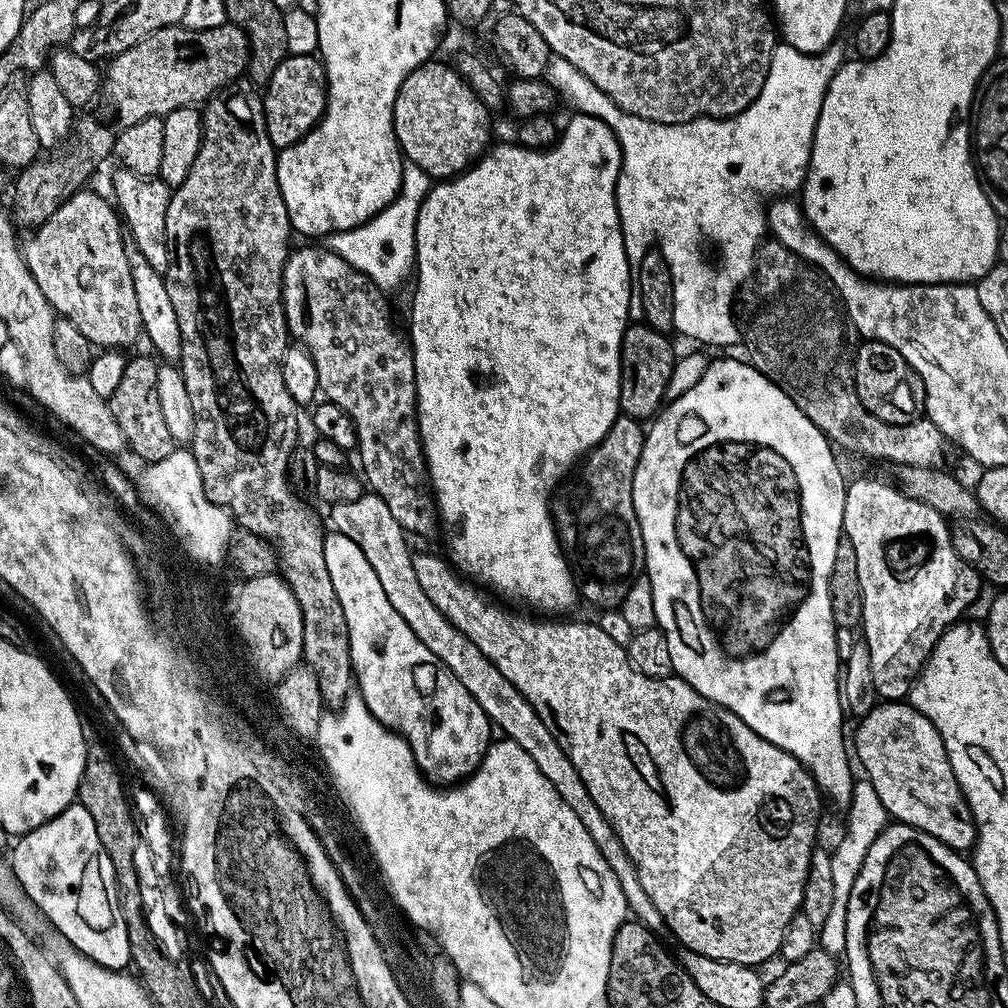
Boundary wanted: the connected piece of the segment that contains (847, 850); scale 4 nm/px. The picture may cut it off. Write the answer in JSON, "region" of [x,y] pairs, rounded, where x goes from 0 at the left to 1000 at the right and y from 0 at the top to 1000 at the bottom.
{"region":[[[846,781],[845,796],[840,799],[841,822],[837,825],[837,830],[833,833],[829,845],[824,846],[825,862],[827,863],[827,901],[823,903],[823,911],[812,922],[813,939],[819,941],[823,945],[828,945],[831,935],[839,931],[839,903],[841,902],[841,885],[845,881],[847,871],[853,866],[853,856],[857,853],[857,848],[863,843],[867,831],[879,820],[879,807],[876,802],[867,800],[867,791],[864,781]]]}

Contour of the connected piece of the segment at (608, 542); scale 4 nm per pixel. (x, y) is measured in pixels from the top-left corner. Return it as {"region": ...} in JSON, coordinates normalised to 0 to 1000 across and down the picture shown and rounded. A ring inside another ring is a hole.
{"region":[[[618,411],[612,413],[598,438],[582,449],[576,462],[570,465],[566,475],[554,483],[547,497],[552,531],[573,572],[576,592],[592,599],[595,605],[614,600],[621,585],[639,564],[639,539],[629,506],[628,482],[640,432],[641,425],[636,418]],[[603,496],[607,496],[607,500],[619,500],[623,518],[613,508],[603,508]]]}

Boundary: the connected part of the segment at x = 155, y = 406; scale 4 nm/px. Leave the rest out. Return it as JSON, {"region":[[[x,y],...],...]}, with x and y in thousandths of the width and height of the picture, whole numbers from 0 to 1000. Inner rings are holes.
{"region":[[[150,352],[147,353],[131,353],[126,358],[121,375],[106,399],[109,411],[113,411],[113,419],[121,423],[123,438],[129,448],[131,444],[133,451],[140,452],[140,457],[152,460],[172,448],[173,439],[157,399],[157,361]]]}

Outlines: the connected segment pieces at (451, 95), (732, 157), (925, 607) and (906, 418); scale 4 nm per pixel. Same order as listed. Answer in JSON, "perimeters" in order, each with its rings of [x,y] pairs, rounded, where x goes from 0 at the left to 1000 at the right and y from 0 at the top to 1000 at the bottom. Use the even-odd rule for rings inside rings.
{"perimeters":[[[[430,58],[415,65],[405,74],[403,81],[399,81],[389,106],[389,124],[393,130],[393,142],[408,162],[414,163],[426,177],[447,177],[467,167],[471,160],[481,154],[486,143],[484,138],[488,135],[488,123],[484,120],[486,108],[477,101],[474,93],[466,89],[447,63],[436,63],[435,60]]],[[[829,42],[814,52],[793,52],[788,50],[788,46],[771,43],[764,58],[760,81],[756,81],[752,97],[748,97],[740,109],[731,115],[693,115],[676,123],[654,123],[617,109],[605,96],[597,93],[597,89],[577,73],[577,69],[565,65],[565,62],[545,59],[542,78],[552,88],[555,98],[559,102],[561,99],[572,112],[601,121],[613,137],[617,165],[611,182],[611,203],[615,209],[619,246],[641,244],[646,247],[650,243],[661,256],[661,264],[667,273],[669,326],[672,330],[676,329],[694,341],[711,341],[714,345],[735,340],[728,306],[726,310],[726,297],[730,294],[730,285],[737,278],[747,277],[750,248],[762,230],[760,203],[767,196],[778,196],[797,188],[806,156],[812,113],[815,109],[819,89],[838,60],[839,55]],[[697,237],[703,238],[714,249],[714,267],[711,270],[702,266],[698,259]]],[[[849,476],[846,480],[844,477],[840,481],[837,490],[836,531],[847,542],[847,550],[851,554],[851,577],[855,581],[855,609],[857,610],[855,616],[855,628],[857,627],[855,638],[863,645],[863,666],[867,668],[867,685],[874,695],[896,695],[903,684],[905,684],[905,678],[908,677],[909,672],[916,665],[917,658],[921,656],[921,651],[927,645],[931,633],[935,633],[935,629],[940,624],[941,619],[949,618],[955,612],[952,610],[967,597],[968,590],[972,587],[972,579],[974,580],[974,572],[967,563],[963,563],[952,553],[950,546],[946,546],[944,541],[944,525],[938,513],[931,506],[919,502],[914,496],[903,494],[885,478],[880,480],[877,476]]],[[[857,337],[854,342],[848,346],[843,368],[855,403],[880,421],[902,421],[914,416],[918,412],[917,380],[903,359],[899,359],[887,343],[879,343],[870,337]]]]}

